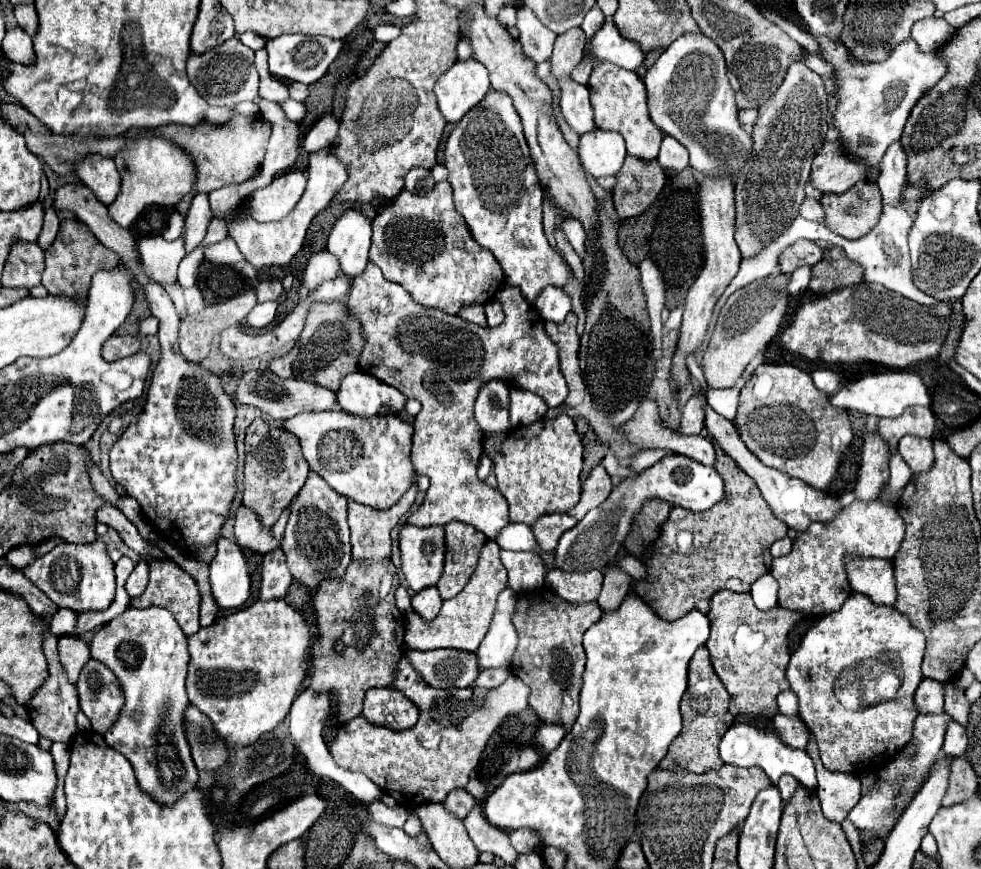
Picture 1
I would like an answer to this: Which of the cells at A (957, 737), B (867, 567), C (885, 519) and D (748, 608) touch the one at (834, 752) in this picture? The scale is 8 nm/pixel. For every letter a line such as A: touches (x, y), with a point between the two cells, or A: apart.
A: apart
B: touches (872, 599)
C: touches (837, 609)
D: touches (785, 672)

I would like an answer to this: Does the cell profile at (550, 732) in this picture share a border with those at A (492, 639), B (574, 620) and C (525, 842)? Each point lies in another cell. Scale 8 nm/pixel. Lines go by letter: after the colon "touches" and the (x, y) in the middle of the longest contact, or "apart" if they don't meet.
A: apart
B: touches (556, 724)
C: apart

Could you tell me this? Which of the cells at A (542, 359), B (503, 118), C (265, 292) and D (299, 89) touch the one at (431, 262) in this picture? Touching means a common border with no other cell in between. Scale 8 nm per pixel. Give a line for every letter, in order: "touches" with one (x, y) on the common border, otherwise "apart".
A: touches (409, 293)
B: touches (472, 235)
C: apart
D: apart

